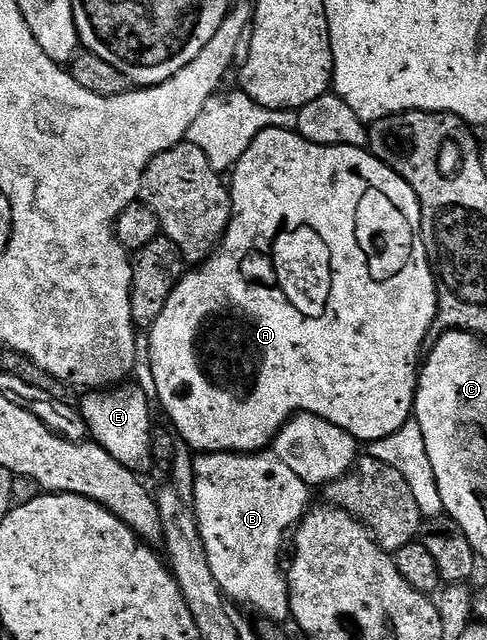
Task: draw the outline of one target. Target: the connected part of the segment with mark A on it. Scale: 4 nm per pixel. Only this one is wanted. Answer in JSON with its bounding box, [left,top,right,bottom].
[148,130,438,454]

